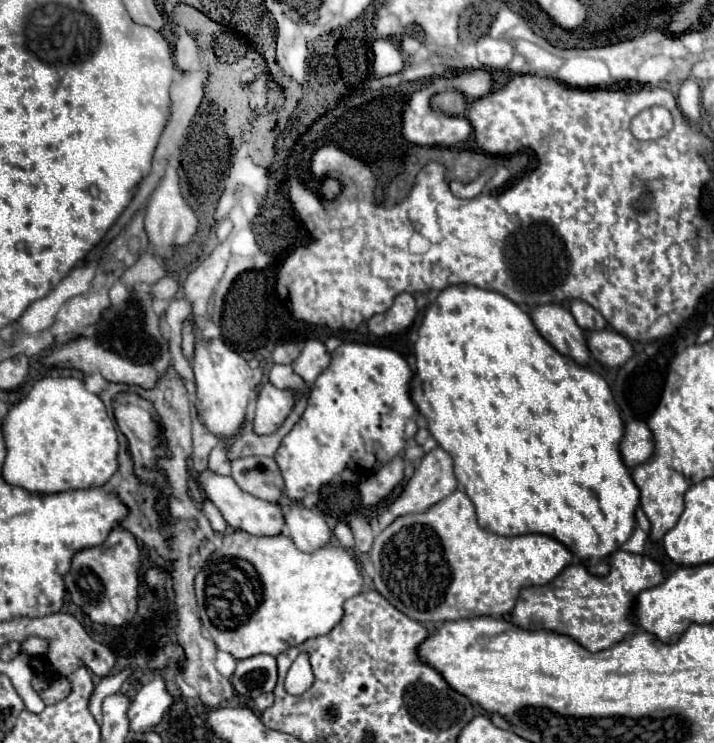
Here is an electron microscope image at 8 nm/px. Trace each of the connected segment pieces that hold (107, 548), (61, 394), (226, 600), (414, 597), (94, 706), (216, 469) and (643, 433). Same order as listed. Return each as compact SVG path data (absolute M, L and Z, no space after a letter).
M113 527L105 543L81 549L71 559L71 569L63 575L67 593L95 623L125 625L137 611L137 585L139 585L139 547L131 533Z
M43 377L1 423L7 455L3 479L31 493L63 493L105 485L117 471L117 431L103 401L73 377Z
M233 531L223 537L221 549L213 551L203 569L195 577L195 593L203 627L211 633L215 645L231 653L235 659L253 655L273 655L301 645L303 641L327 635L343 617L345 599L361 591L363 577L355 557L343 547L319 549L319 553L303 553L285 537L253 537L243 531Z
M455 491L443 501L429 507L425 513L411 513L395 519L387 529L383 529L369 553L375 565L373 585L375 589L399 611L415 621L443 623L459 621L471 617L501 617L507 615L521 587L545 585L553 581L571 561L573 553L559 541L547 535L519 535L501 537L485 531L477 523L475 505L463 491Z
M125 669L125 671L121 671L121 673L103 677L103 679L95 685L95 689L93 689L93 693L91 693L89 709L91 709L93 717L97 719L97 723L101 723L101 705L103 705L103 699L105 699L107 695L115 695L115 693L121 689L123 681L125 681L129 675L131 675L131 671Z
M215 447L215 449L211 451L211 455L209 455L209 469L211 469L213 473L217 473L217 475L229 475L231 463L229 463L223 447Z
M631 421L625 425L625 435L621 439L621 457L627 469L645 463L653 453L653 435L645 421Z

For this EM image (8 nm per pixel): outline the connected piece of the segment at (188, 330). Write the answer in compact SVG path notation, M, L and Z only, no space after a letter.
M191 321L183 323L183 353L191 361L193 359L193 349L195 349L195 333Z

